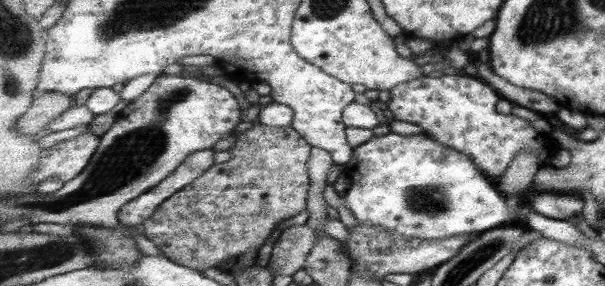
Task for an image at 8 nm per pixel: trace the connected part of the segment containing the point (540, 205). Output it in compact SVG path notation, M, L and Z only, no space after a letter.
M535 192L530 203L537 213L560 221L568 221L570 217L576 217L584 209L584 197L580 194Z

